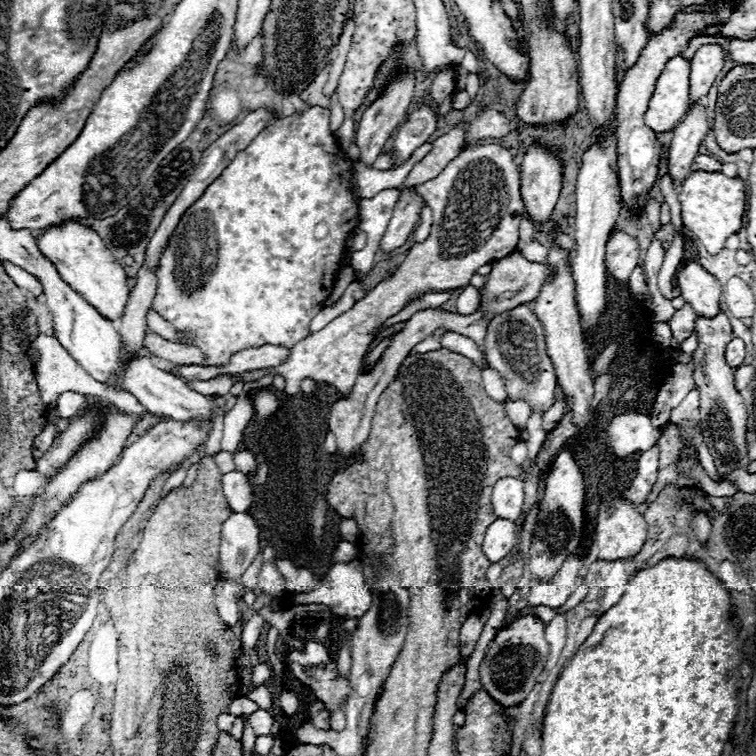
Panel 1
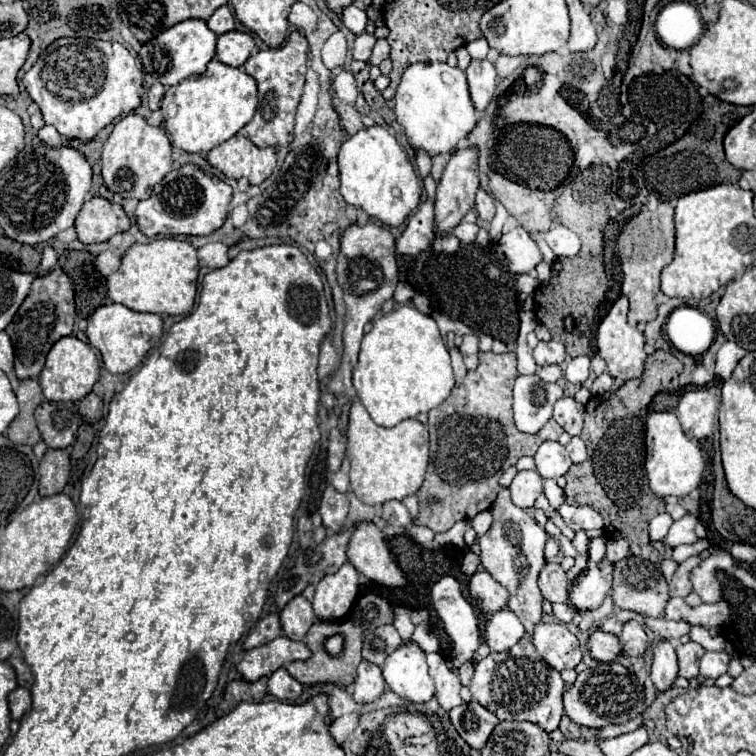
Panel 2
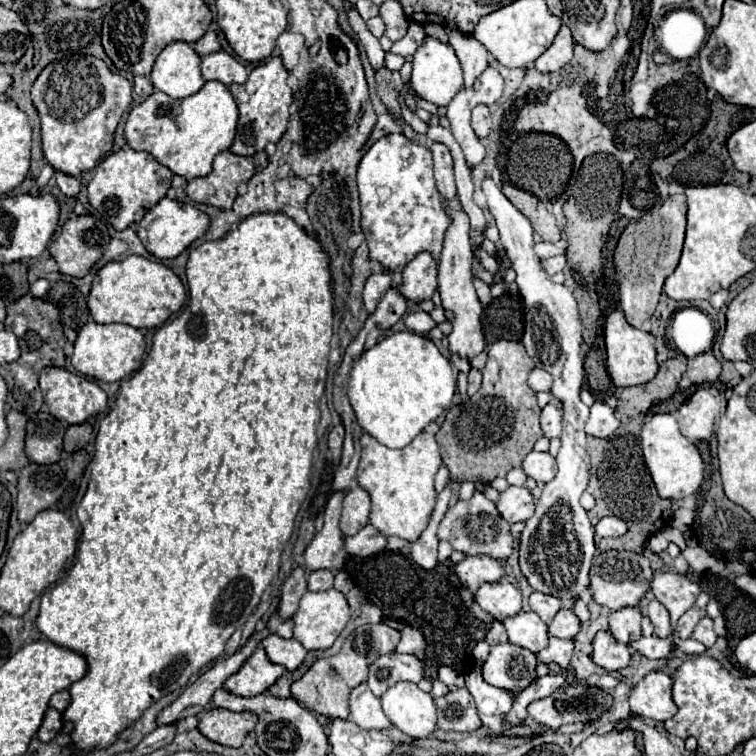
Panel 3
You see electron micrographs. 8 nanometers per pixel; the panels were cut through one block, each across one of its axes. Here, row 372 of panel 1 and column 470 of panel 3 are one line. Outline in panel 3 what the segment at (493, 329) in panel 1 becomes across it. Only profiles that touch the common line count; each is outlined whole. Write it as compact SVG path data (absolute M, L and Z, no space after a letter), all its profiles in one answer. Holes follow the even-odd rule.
M476 492L470 500L458 500L444 516L438 528L438 538L448 540L454 550L470 556L490 556L494 560L506 560L514 550L514 538L510 534L510 524L500 516L496 504L486 500L482 492Z

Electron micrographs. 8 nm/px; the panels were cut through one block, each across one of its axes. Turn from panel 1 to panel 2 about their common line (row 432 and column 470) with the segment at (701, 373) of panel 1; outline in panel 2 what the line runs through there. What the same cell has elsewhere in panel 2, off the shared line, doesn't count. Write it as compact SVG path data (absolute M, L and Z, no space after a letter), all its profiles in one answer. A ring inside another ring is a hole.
M476 700L462 704L450 712L450 720L456 728L456 732L474 748L482 750L482 746L488 742L494 726L500 722L490 710L486 710Z

